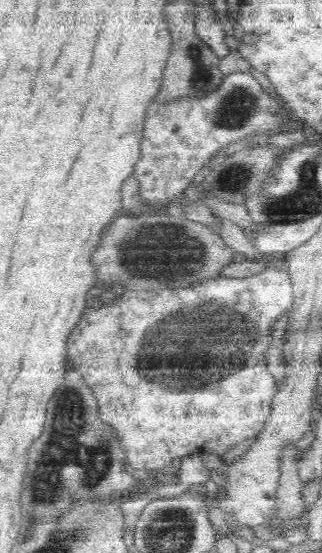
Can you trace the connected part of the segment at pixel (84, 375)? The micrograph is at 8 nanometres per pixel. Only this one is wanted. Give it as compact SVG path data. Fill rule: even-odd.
M264 269L260 273L230 279L218 275L216 279L196 281L186 287L160 288L160 289L128 289L117 290L112 303L102 304L102 307L85 307L79 324L72 331L67 340L65 354L65 368L67 372L76 372L84 380L89 391L98 403L99 422L104 423L109 430L114 431L114 441L120 445L124 452L127 464L140 471L160 471L168 466L175 458L190 455L190 453L204 453L222 455L228 451L231 443L247 438L252 434L260 434L271 416L272 396L276 393L279 383L276 377L268 371L268 349L277 344L277 323L285 318L285 313L293 307L292 287L285 269Z

